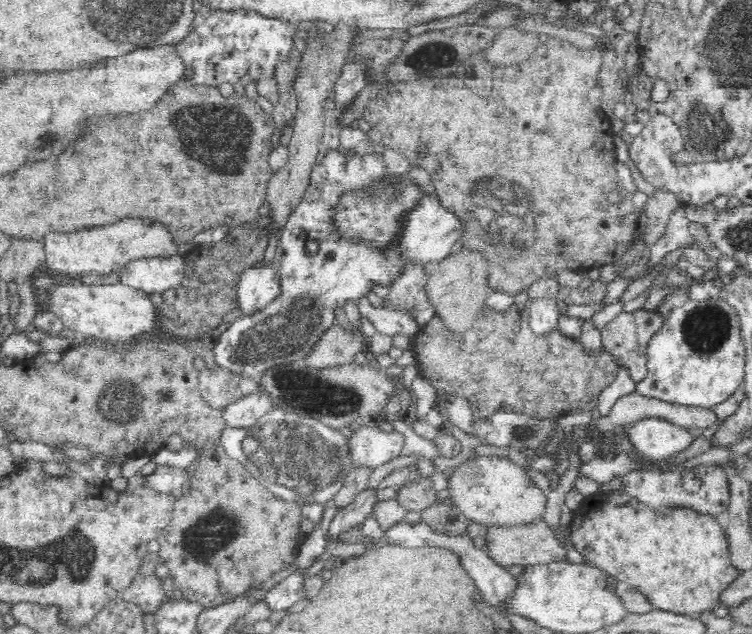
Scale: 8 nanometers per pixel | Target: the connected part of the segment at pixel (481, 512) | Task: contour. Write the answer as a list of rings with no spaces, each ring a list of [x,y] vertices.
[[[474,456],[458,464],[448,472],[449,503],[455,504],[456,508],[464,514],[470,522],[485,524],[486,526],[508,525],[520,526],[522,524],[535,525],[540,522],[545,513],[547,492],[542,492],[527,475],[526,471],[507,457]]]

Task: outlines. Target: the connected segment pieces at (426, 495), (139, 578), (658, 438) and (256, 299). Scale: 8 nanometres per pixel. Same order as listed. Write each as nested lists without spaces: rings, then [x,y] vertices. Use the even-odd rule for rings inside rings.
[[[419,477],[414,483],[400,485],[395,498],[407,512],[421,513],[436,502],[440,502],[437,492],[430,478]]]
[[[151,572],[136,574],[130,586],[121,593],[125,602],[139,606],[144,614],[152,614],[162,602],[168,601],[168,595]]]
[[[647,416],[625,426],[627,442],[643,457],[664,460],[681,454],[695,439],[686,430],[659,416]]]
[[[263,258],[248,268],[238,286],[238,307],[242,314],[252,314],[264,309],[281,292],[281,277],[274,261]]]

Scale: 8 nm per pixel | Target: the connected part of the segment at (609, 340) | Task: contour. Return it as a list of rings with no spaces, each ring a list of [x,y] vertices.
[[[639,308],[631,311],[631,313],[619,313],[601,329],[602,346],[614,354],[614,357],[618,359],[618,363],[620,363],[620,368],[628,367],[630,369],[630,375],[634,377],[636,384],[647,373],[647,346],[650,337],[657,330],[660,330],[662,322],[664,322],[664,318],[658,316],[658,312],[644,312],[642,308]]]

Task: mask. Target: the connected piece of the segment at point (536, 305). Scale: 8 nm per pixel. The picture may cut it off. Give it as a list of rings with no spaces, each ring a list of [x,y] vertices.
[[[553,296],[529,300],[528,310],[529,325],[534,333],[544,334],[557,328],[561,307],[560,301]]]

